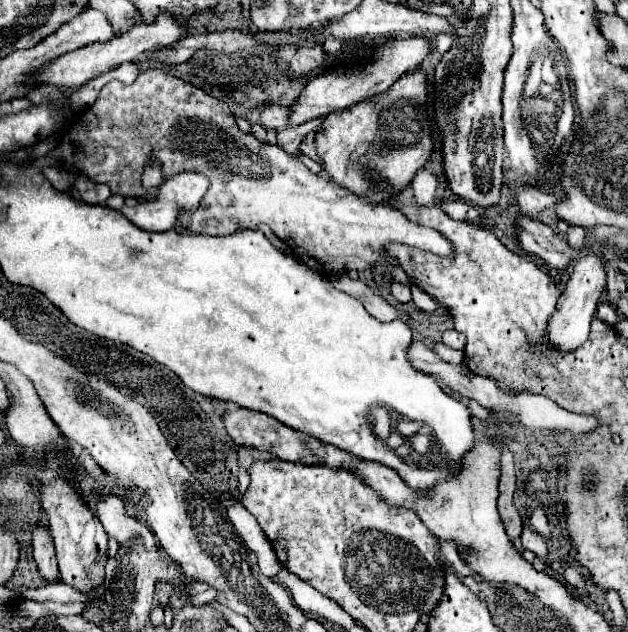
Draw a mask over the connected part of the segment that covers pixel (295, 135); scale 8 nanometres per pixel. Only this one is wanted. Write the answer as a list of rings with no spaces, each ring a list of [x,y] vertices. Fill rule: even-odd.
[[[315,118],[315,120],[309,120],[309,122],[305,122],[305,124],[301,124],[301,126],[289,126],[289,128],[285,128],[285,130],[279,130],[279,134],[277,134],[279,146],[285,148],[287,154],[297,152],[301,140],[303,140],[309,132],[315,132],[315,130],[321,126],[321,122],[323,122],[323,118],[319,118],[319,120]]]

